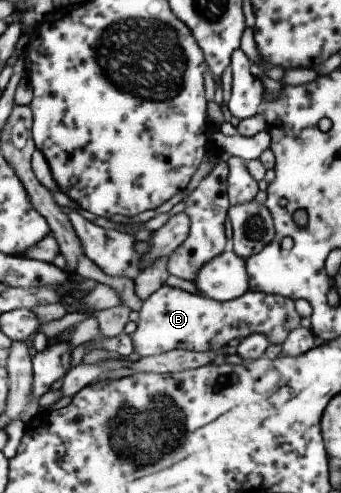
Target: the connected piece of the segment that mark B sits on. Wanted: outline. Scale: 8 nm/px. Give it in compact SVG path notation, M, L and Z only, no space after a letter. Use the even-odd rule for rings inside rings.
M163 285L142 301L141 308L132 317L129 336L134 352L142 358L174 349L214 352L227 346L230 340L250 334L262 334L269 345L282 345L288 334L299 327L300 320L294 302L279 295L247 291L236 299L216 301Z

